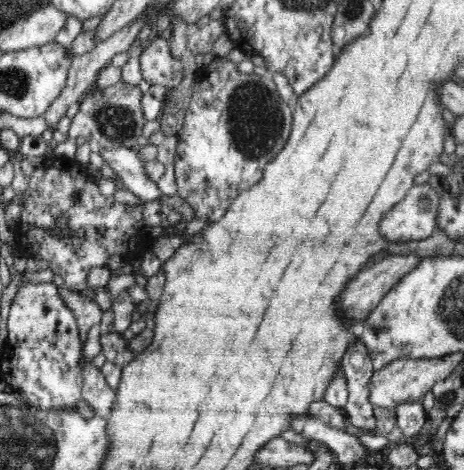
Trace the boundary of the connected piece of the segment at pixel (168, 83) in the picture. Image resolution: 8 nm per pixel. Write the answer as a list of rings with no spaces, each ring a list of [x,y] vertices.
[[[154,38],[139,56],[142,78],[149,84],[159,84],[168,89],[182,82],[183,64],[170,53],[167,39]]]

